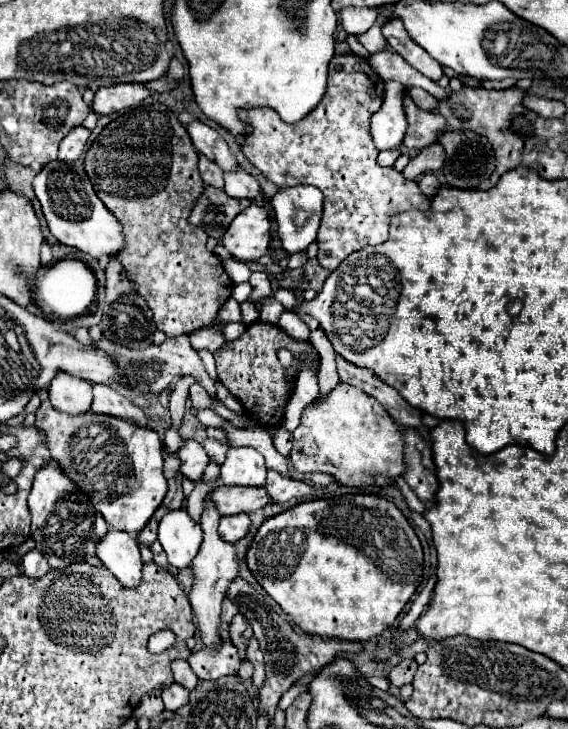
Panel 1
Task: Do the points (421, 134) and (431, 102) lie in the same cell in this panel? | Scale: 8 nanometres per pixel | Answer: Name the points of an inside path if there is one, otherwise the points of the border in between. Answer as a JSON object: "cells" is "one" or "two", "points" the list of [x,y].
{"cells":"two","points":[[407,93],[413,98],[415,105],[418,105],[423,111],[425,111]]}

